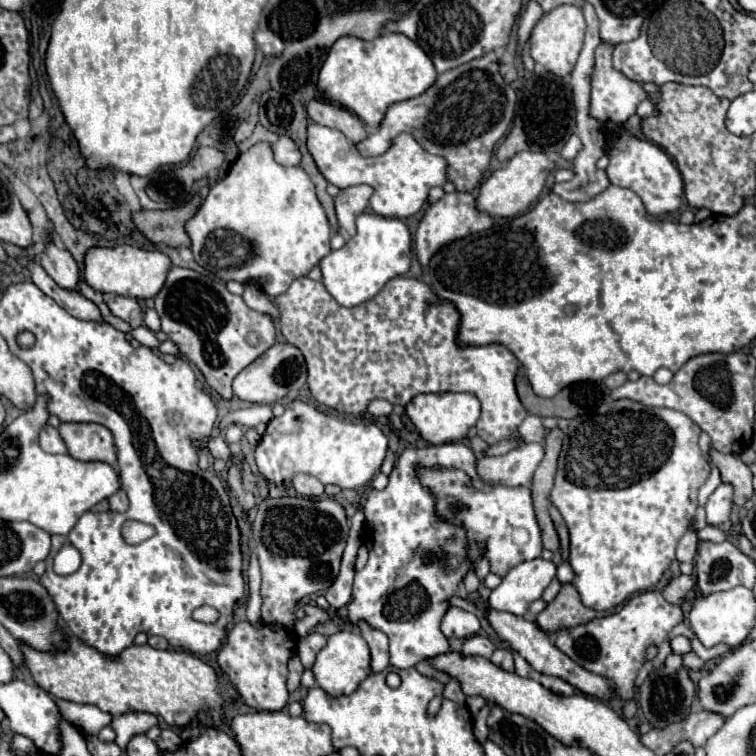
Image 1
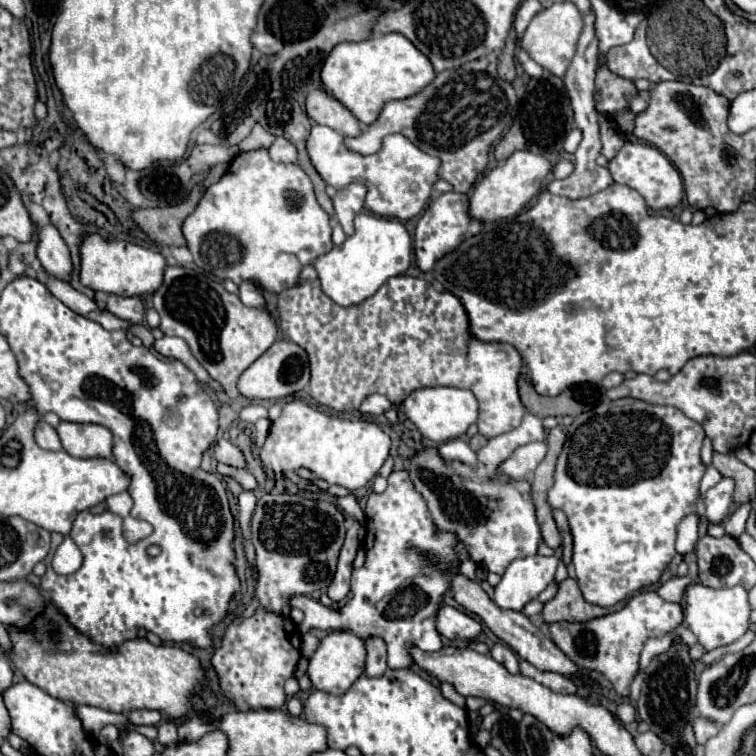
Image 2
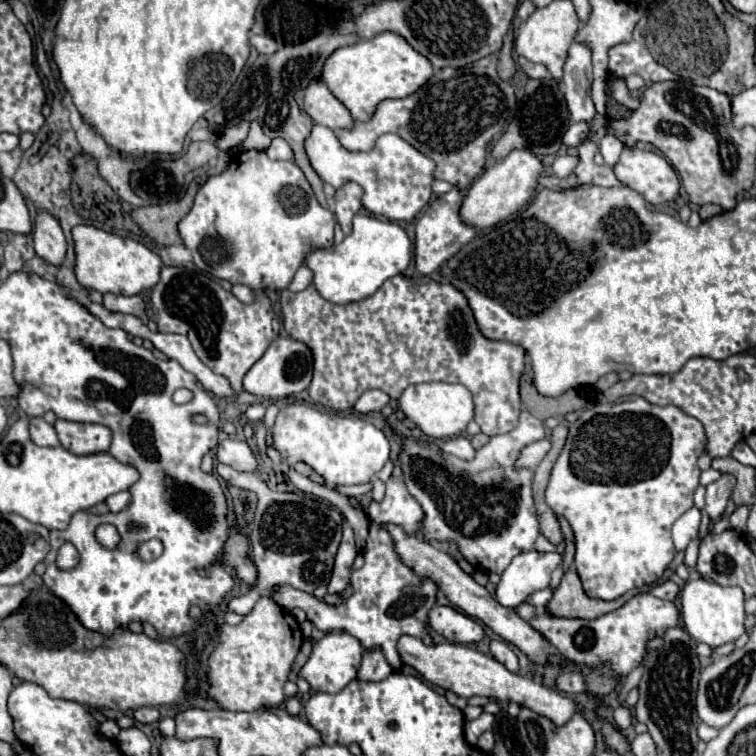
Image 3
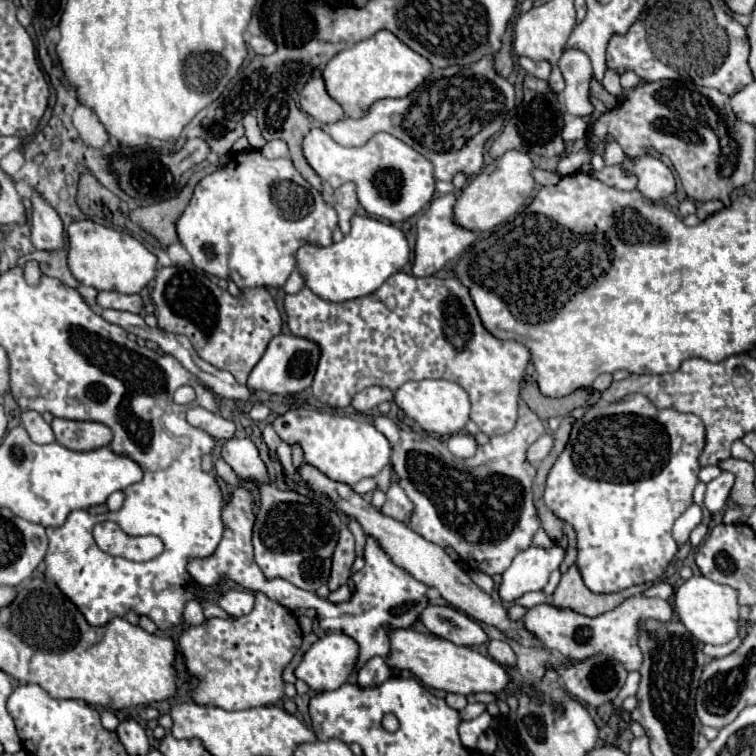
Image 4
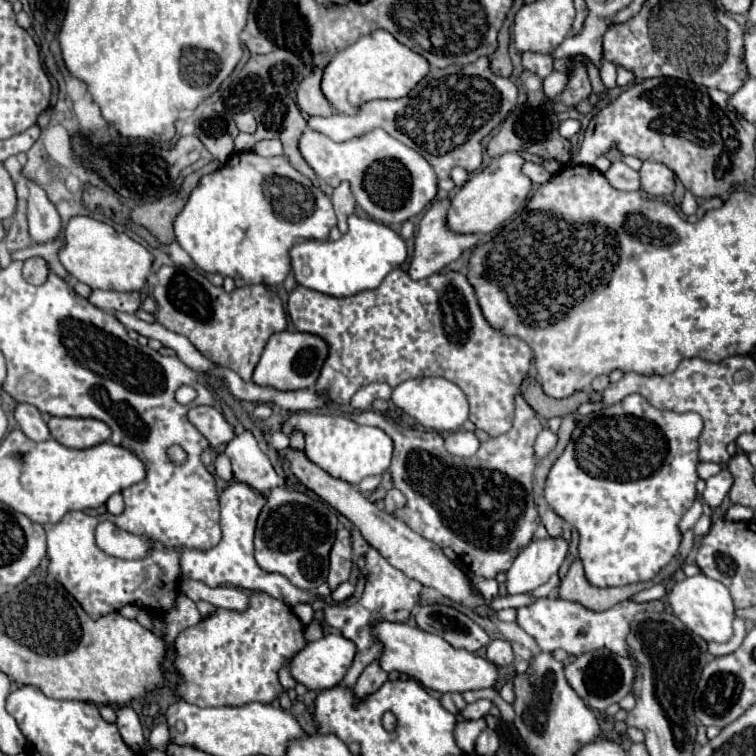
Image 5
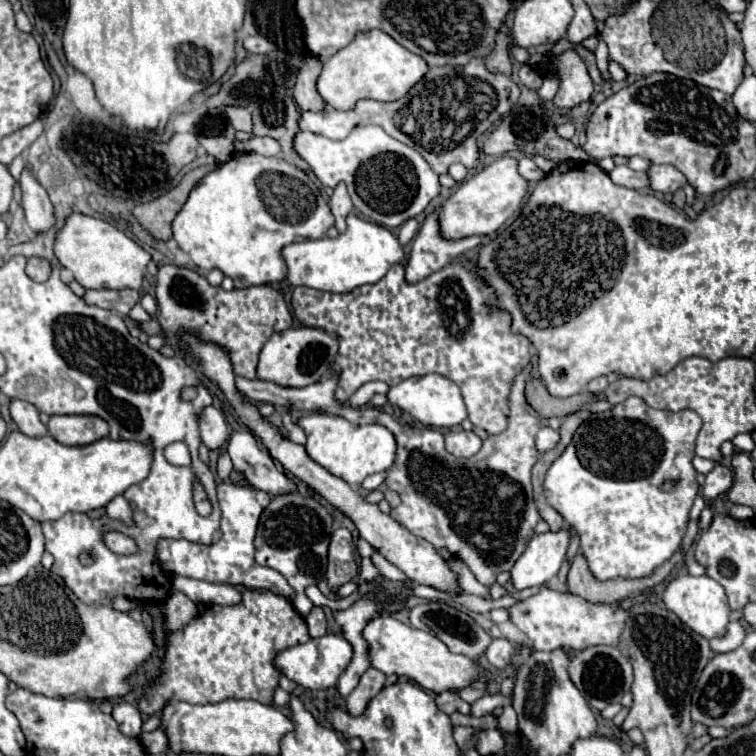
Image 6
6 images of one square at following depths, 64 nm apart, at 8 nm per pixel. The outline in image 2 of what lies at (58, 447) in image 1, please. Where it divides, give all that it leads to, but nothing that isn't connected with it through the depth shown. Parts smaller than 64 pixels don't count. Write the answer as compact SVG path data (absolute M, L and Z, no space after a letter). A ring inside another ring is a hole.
M38 420L36 428L34 428L34 438L36 438L36 444L40 448L46 448L46 450L62 450L62 444L60 444L60 438L56 434L56 430L46 424L44 420Z

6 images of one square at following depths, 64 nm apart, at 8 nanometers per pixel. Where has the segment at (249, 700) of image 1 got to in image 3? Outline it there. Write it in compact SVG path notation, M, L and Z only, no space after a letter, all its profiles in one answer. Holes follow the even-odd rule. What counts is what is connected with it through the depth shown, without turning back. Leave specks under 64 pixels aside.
M262 596L240 624L218 626L218 644L208 658L208 696L224 710L252 712L282 704L284 684L300 646L302 632L296 618Z

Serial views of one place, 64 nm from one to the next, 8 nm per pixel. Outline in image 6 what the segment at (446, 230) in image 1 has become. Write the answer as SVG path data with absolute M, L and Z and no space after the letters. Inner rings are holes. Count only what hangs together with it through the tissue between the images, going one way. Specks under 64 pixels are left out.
M430 214L418 232L418 240L416 236L412 240L412 250L406 264L406 280L410 284L424 280L432 272L456 260L460 254L480 246L480 242L482 242L480 236L470 236L462 240L444 240L440 236L436 214Z

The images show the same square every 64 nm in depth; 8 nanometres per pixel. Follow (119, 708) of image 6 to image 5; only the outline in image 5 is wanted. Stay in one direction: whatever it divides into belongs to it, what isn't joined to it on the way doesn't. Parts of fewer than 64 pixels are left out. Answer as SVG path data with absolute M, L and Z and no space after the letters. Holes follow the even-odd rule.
M120 706L116 710L116 726L120 728L122 738L134 752L140 752L140 754L146 752L146 738L144 738L142 722L132 706Z

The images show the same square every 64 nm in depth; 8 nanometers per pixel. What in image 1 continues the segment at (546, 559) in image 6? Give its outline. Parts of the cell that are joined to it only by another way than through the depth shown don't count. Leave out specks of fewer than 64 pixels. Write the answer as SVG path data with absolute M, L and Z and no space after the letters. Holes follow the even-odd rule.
M536 558L516 564L502 578L502 584L492 590L488 604L496 610L506 610L524 616L528 604L538 600L544 588L554 580L556 564L552 560Z

